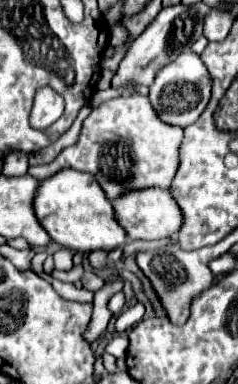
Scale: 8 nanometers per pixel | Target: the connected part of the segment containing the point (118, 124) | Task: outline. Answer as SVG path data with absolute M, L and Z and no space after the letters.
M139 93L121 95L117 99L101 103L91 111L91 115L83 121L75 145L63 149L51 163L29 167L27 173L43 181L65 167L87 171L99 181L101 189L109 199L115 199L117 195L131 189L143 189L143 187L169 189L177 171L181 139L183 129L161 123L147 97Z

